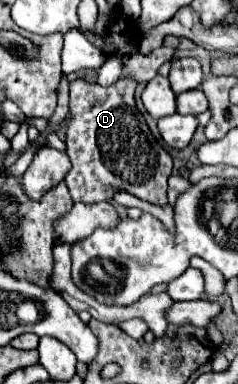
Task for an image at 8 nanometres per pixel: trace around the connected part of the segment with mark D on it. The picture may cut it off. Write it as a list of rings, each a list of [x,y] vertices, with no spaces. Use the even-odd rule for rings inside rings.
[[[82,79],[70,85],[66,153],[72,161],[72,169],[66,173],[64,181],[74,201],[112,201],[114,193],[126,191],[154,205],[168,203],[166,189],[174,163],[136,109],[134,89],[134,79],[118,79],[110,87],[90,85]]]

